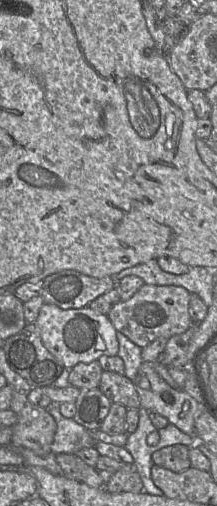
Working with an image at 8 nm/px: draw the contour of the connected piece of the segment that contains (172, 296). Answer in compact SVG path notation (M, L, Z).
M144 284L130 299L115 304L108 313L114 328L140 348L157 338L166 338L184 333L194 322L189 315L190 293L174 285Z

